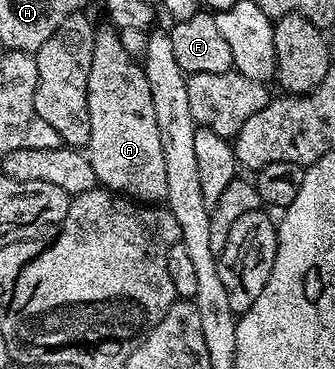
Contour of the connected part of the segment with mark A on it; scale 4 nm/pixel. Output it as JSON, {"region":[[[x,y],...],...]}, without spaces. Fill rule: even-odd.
{"region":[[[99,29],[94,40],[89,81],[87,82],[87,110],[90,113],[90,138],[86,155],[94,167],[97,183],[117,194],[129,196],[142,204],[156,204],[166,198],[166,162],[162,153],[161,135],[154,113],[154,102],[150,95],[150,84],[146,80],[144,67],[134,62],[120,35],[115,29]]]}

